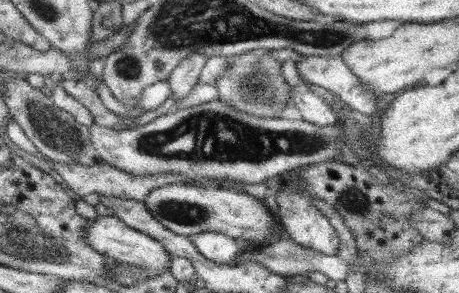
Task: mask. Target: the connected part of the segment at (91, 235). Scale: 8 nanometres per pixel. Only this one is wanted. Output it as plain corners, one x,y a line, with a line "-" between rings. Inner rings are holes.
98,215
94,222
88,222
88,226
84,228
84,241
106,258
141,267
149,277
170,272
172,255
164,245
140,231
128,228
119,218

